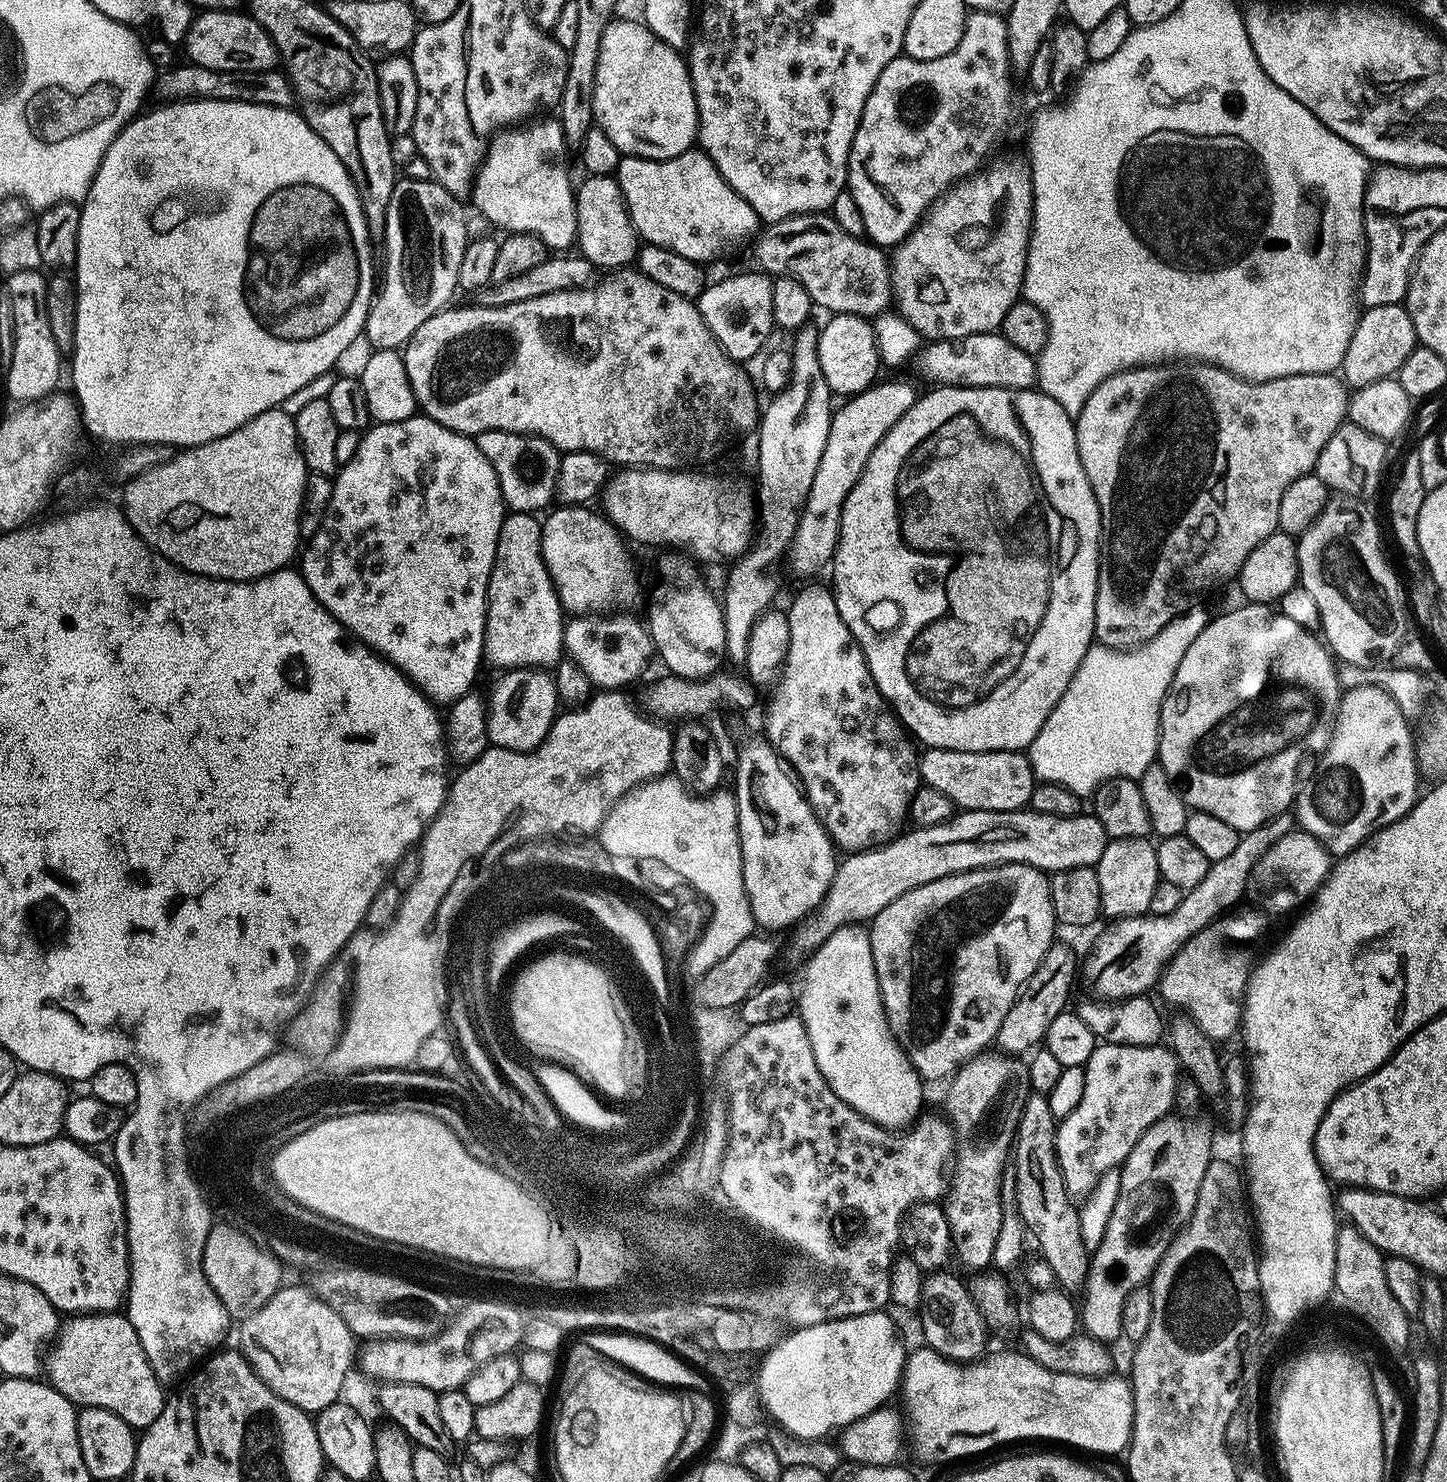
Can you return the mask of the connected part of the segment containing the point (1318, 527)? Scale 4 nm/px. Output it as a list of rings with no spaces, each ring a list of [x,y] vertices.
[[[1360,498],[1329,499],[1324,513],[1305,532],[1300,533],[1296,553],[1300,563],[1299,583],[1310,590],[1311,596],[1318,601],[1322,636],[1331,655],[1337,661],[1369,670],[1387,665],[1398,650],[1410,628],[1410,605],[1406,599],[1405,585],[1400,585],[1395,570],[1384,557],[1384,548],[1380,545],[1380,524],[1364,504],[1367,503]]]

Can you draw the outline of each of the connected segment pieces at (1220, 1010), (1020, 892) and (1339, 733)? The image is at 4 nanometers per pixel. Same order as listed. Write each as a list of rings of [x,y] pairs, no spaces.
[[[1248,908],[1245,912],[1233,911],[1207,924],[1201,932],[1194,934],[1177,950],[1175,958],[1166,965],[1158,981],[1158,992],[1161,992],[1170,1003],[1184,1006],[1187,1015],[1191,1016],[1197,1026],[1214,1042],[1228,1040],[1235,1032],[1237,1035],[1242,1024],[1244,989],[1248,986],[1248,978],[1257,959],[1256,947],[1268,928],[1267,922],[1264,921],[1265,913],[1253,908]]]
[[[996,864],[993,868],[976,868],[972,872],[959,872],[946,878],[938,878],[934,882],[926,882],[926,886],[918,886],[890,902],[870,922],[870,946],[874,954],[874,970],[878,974],[880,997],[884,1003],[884,1013],[888,1019],[890,1030],[895,1032],[896,1039],[904,1047],[905,1052],[916,1067],[916,1073],[925,1081],[943,1081],[951,1077],[961,1064],[965,1064],[974,1056],[979,1056],[995,1041],[998,1030],[1002,1026],[1002,1018],[1020,998],[1020,990],[1027,980],[1038,970],[1046,950],[1057,939],[1058,921],[1054,914],[1052,886],[1049,877],[1040,869],[1029,864]]]
[[[1357,685],[1356,688],[1347,689],[1340,697],[1334,719],[1336,725],[1332,728],[1328,749],[1316,764],[1312,785],[1299,789],[1294,801],[1294,816],[1303,831],[1317,837],[1333,857],[1339,858],[1352,852],[1379,828],[1401,820],[1411,810],[1418,799],[1418,765],[1409,717],[1399,708],[1391,694],[1379,685]]]

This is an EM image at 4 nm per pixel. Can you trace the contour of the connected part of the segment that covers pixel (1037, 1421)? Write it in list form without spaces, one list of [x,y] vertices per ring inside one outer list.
[[[923,1346],[907,1353],[904,1361],[904,1371],[900,1377],[898,1396],[904,1399],[904,1412],[908,1415],[906,1420],[906,1436],[912,1439],[912,1448],[916,1456],[926,1463],[932,1464],[935,1460],[960,1460],[963,1456],[976,1456],[979,1452],[988,1452],[995,1444],[1008,1444],[1011,1440],[1061,1440],[1064,1444],[1073,1444],[1076,1448],[1085,1448],[1088,1452],[1120,1452],[1127,1449],[1132,1438],[1132,1415],[1135,1414],[1132,1405],[1132,1385],[1127,1379],[1114,1380],[1112,1376],[1079,1377],[1078,1374],[1056,1373],[1046,1369],[1034,1361],[1023,1351],[996,1352],[977,1358],[971,1362],[957,1362],[948,1360],[934,1349]]]

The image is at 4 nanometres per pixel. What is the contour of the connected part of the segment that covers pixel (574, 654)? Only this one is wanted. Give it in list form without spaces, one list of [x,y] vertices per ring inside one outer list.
[[[616,614],[609,618],[572,618],[567,621],[564,625],[564,652],[566,653],[567,659],[572,660],[582,670],[582,673],[586,674],[586,678],[589,679],[591,687],[596,690],[624,690],[627,689],[627,684],[632,684],[644,671],[648,668],[648,663],[654,660],[654,645],[652,642],[652,633],[647,627],[644,628],[638,624],[630,614]]]

